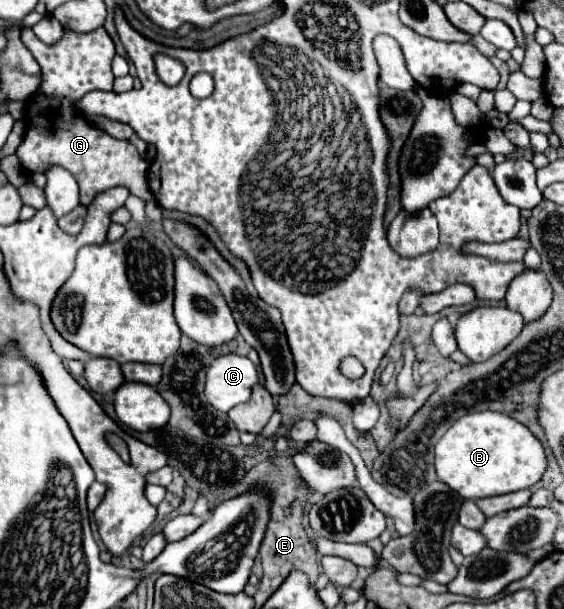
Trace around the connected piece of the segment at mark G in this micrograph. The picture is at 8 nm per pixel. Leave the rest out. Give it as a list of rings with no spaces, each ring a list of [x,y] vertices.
[[[22,28],[22,42],[32,52],[42,70],[42,84],[38,92],[28,100],[26,110],[26,136],[16,148],[16,156],[24,172],[46,172],[52,166],[66,168],[80,186],[82,206],[90,204],[98,192],[114,186],[128,188],[130,194],[142,198],[144,202],[154,197],[148,185],[149,162],[128,140],[116,140],[104,130],[94,128],[84,116],[72,116],[76,102],[80,100],[80,88],[110,92],[114,84],[114,74],[110,70],[114,58],[114,42],[106,30],[96,30],[88,34],[64,32],[64,38],[52,46],[46,46],[36,38],[30,28]]]

